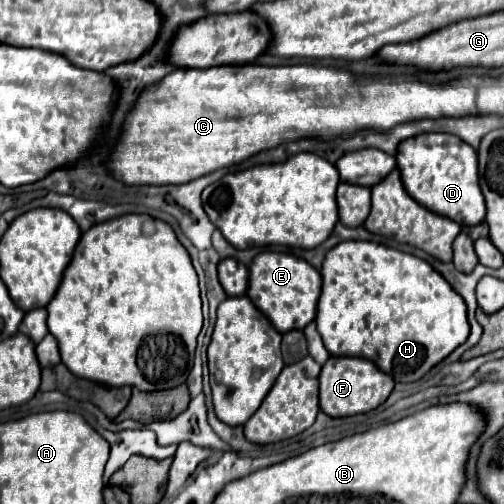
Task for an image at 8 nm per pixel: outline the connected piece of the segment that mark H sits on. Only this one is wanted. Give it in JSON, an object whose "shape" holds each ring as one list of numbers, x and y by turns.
{"shape":[[347,240,325,254,321,276,323,290,315,324,319,326,319,334,323,334,329,354,367,358,385,374,393,376,395,382,415,382,423,378,469,336,467,306,463,298,451,290,449,282,441,278,439,272,413,254,405,254,375,242]]}

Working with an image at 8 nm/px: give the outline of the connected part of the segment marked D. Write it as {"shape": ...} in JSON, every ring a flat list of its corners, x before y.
{"shape":[[419,134,397,148,397,168,405,190,427,210,447,216,461,226,473,226,485,218,485,202,477,178,477,154,455,134]]}

